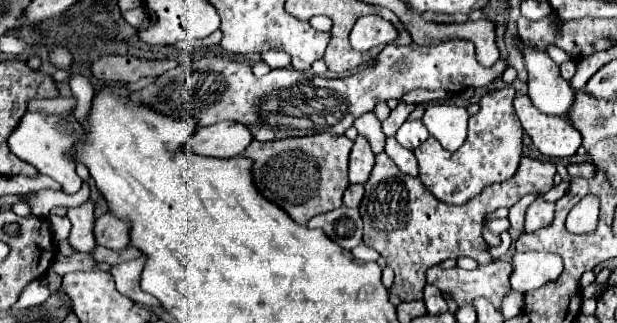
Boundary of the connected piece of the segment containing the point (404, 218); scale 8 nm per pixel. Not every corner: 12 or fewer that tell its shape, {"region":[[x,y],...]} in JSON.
{"region":[[387,153],[359,205],[363,243],[423,299],[445,259],[489,263],[485,215],[553,187],[555,163],[521,157],[511,179],[447,205]]}

